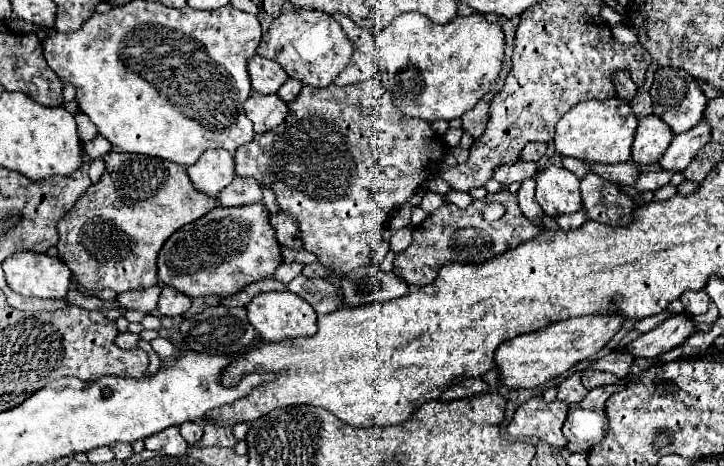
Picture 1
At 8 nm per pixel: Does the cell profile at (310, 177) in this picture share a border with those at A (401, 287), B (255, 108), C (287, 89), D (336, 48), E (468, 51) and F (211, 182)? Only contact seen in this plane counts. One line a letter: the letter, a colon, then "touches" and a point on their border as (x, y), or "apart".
A: touches (357, 267)
B: touches (278, 125)
C: touches (297, 96)
D: touches (318, 88)
E: touches (399, 108)
F: touches (234, 164)

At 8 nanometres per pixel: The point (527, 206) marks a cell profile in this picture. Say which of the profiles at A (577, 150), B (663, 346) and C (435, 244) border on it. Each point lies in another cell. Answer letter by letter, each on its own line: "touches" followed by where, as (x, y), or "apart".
A: apart
B: apart
C: touches (524, 215)

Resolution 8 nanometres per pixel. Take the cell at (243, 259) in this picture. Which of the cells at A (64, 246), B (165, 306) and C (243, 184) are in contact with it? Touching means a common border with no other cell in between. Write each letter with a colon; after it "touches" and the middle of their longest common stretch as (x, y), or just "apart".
A: touches (173, 233)
B: touches (177, 289)
C: touches (238, 206)

